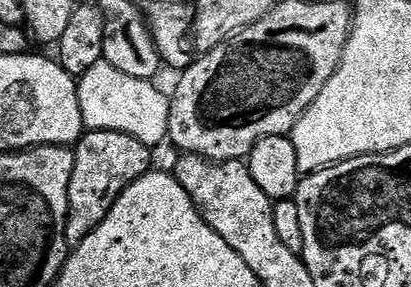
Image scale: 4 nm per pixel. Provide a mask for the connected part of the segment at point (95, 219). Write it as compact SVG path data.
M91 130L81 136L75 146L75 168L69 185L69 211L65 221L65 241L70 247L78 246L111 212L115 200L135 180L150 173L154 151L144 146L135 136L110 130Z

